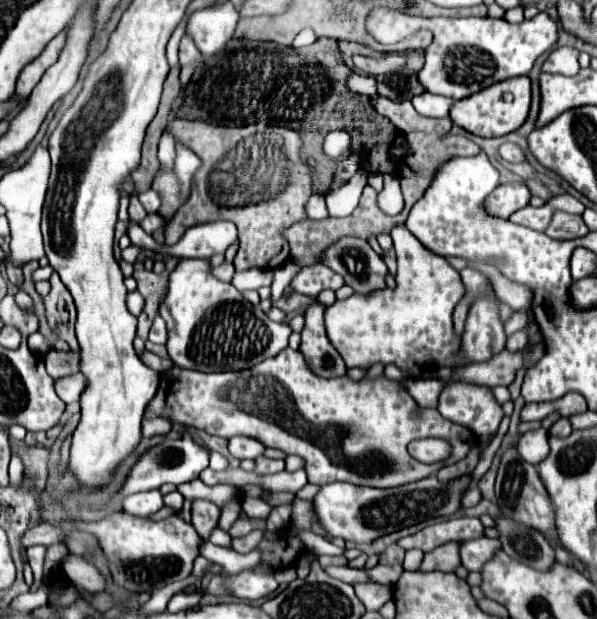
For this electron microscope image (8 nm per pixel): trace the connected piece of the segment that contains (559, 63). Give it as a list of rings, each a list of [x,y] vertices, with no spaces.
[[[561,46],[555,48],[549,58],[543,62],[541,70],[547,74],[561,74],[561,76],[575,76],[579,74],[580,65],[577,62],[579,58],[579,50],[569,48],[569,46]]]

